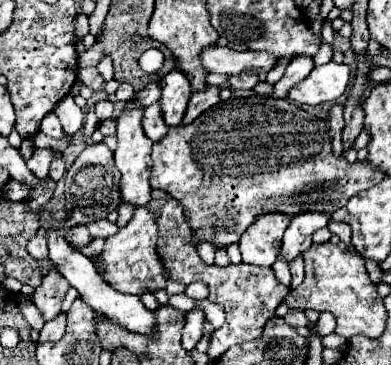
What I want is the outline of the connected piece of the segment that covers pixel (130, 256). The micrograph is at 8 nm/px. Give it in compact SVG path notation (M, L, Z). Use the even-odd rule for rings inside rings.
M140 205L134 209L132 219L118 229L116 235L106 239L106 245L100 253L100 261L106 267L104 281L110 283L120 293L142 295L144 291L164 289L166 281L162 277L162 263L156 255L156 239L158 239L158 215L148 205Z

